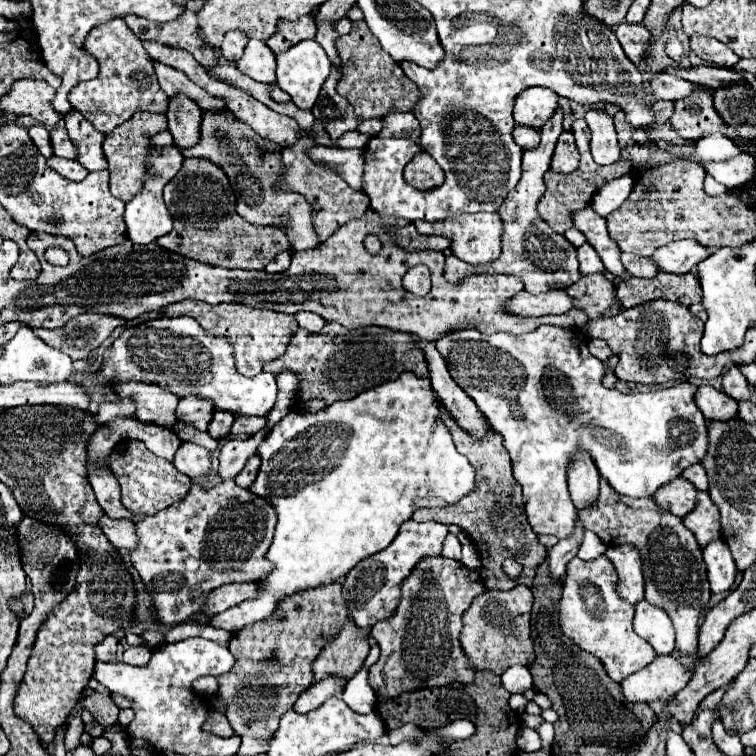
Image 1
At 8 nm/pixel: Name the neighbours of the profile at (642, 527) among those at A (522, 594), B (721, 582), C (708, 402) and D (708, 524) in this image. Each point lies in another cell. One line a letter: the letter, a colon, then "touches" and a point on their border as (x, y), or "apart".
A: apart
B: touches (706, 571)
C: apart
D: touches (691, 533)

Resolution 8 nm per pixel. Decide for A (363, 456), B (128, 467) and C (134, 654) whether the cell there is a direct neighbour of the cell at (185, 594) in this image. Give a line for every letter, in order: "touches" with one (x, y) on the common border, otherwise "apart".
A: touches (273, 534)
B: touches (182, 497)
C: apart

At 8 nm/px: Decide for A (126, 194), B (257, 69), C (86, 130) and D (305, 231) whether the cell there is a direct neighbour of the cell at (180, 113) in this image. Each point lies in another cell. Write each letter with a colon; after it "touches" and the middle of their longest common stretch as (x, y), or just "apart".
A: touches (166, 120)
B: apart
C: apart
D: touches (198, 133)

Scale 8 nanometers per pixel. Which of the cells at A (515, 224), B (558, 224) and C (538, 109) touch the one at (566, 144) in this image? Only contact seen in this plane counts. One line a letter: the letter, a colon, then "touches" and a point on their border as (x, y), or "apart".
A: touches (553, 149)
B: touches (578, 157)
C: apart

